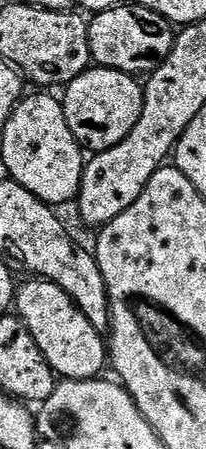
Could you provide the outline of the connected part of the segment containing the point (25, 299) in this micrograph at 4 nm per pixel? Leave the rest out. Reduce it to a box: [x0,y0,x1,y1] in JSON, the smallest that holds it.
[16,280,108,382]

